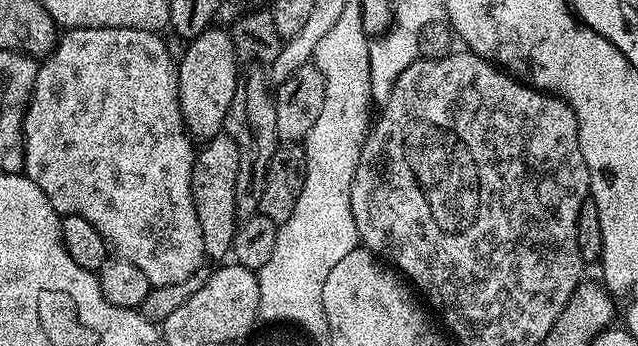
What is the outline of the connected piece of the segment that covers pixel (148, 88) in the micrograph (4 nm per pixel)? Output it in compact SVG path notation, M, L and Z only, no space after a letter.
M65 29L58 36L57 46L53 48L52 53L44 58L37 66L37 78L35 79L35 87L33 88L33 98L29 101L29 106L25 112L25 167L23 170L25 176L31 179L31 183L35 183L35 187L39 187L39 191L43 191L43 195L47 195L47 199L56 213L66 217L82 217L83 219L87 219L87 223L91 223L91 227L95 227L95 231L99 231L99 235L103 235L103 239L110 250L127 263L135 263L135 267L139 267L139 271L143 271L143 275L147 275L150 286L153 287L170 285L171 283L183 283L183 279L187 279L195 270L202 268L203 262L206 260L205 248L203 247L203 235L199 231L199 219L195 211L195 203L193 202L193 158L195 156L195 141L187 132L184 117L181 114L179 75L177 74L178 62L175 60L175 57L169 54L169 49L165 46L165 41L161 36L162 34L160 32L151 29Z

